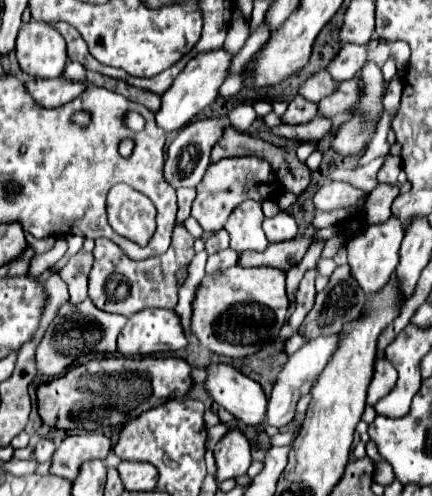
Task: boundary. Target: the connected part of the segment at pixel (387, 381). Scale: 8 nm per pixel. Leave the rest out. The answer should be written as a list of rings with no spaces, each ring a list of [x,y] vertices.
[[[378,362],[374,378],[368,386],[366,403],[376,404],[386,392],[394,388],[394,382],[396,382],[396,370],[388,362]]]

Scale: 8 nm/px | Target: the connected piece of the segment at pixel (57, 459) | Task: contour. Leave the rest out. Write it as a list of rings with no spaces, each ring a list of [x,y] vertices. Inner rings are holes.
[[[84,432],[84,434],[70,436],[54,452],[50,474],[68,478],[68,480],[76,480],[80,466],[86,460],[106,458],[110,450],[112,450],[112,442],[104,434]]]

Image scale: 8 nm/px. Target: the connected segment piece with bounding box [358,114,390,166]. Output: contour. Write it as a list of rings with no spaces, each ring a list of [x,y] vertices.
[[[384,114],[384,116],[380,118],[380,124],[378,124],[378,130],[376,130],[376,136],[374,136],[374,138],[372,138],[372,142],[368,144],[368,148],[366,148],[366,152],[362,154],[362,158],[358,160],[358,166],[364,166],[364,164],[372,162],[374,158],[388,154],[388,148],[390,148],[390,146],[388,146],[388,142],[386,142],[388,126],[390,126],[390,116],[388,116],[388,114]]]

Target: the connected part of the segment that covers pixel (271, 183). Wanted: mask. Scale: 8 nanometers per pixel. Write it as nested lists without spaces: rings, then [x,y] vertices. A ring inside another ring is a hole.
[[[244,156],[244,158],[224,158],[216,164],[208,166],[208,172],[204,174],[202,182],[198,184],[198,194],[192,204],[192,216],[200,222],[200,226],[206,232],[218,232],[224,228],[230,212],[236,208],[236,204],[252,198],[252,200],[264,200],[266,196],[276,196],[280,192],[280,182],[276,180],[276,174],[272,168],[268,168],[266,160],[256,156]]]

